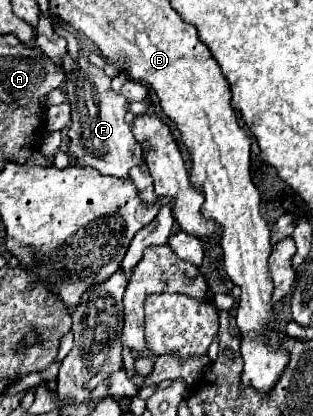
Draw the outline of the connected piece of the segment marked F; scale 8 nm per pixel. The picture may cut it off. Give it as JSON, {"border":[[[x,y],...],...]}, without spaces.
{"border":[[[65,55],[63,71],[65,71],[65,93],[67,93],[67,101],[71,105],[71,129],[67,129],[69,131],[67,133],[69,157],[79,167],[93,167],[101,175],[117,175],[119,179],[129,179],[129,169],[133,165],[139,165],[139,161],[145,161],[145,157],[149,153],[149,145],[145,141],[135,143],[131,125],[125,123],[125,115],[129,113],[127,99],[123,95],[115,93],[111,89],[111,77],[107,77],[103,73],[103,69],[97,69],[95,65],[91,65],[89,59],[83,55],[77,61],[73,61],[69,55]]]}

